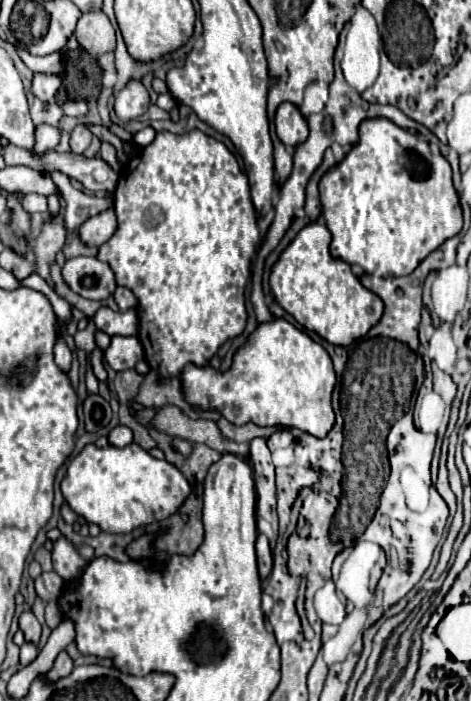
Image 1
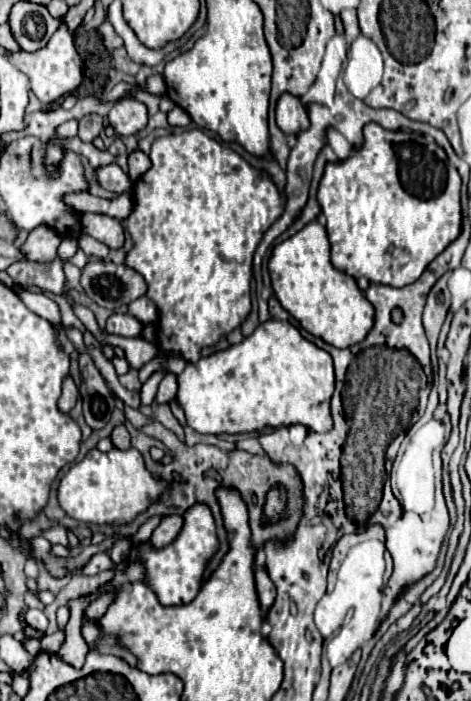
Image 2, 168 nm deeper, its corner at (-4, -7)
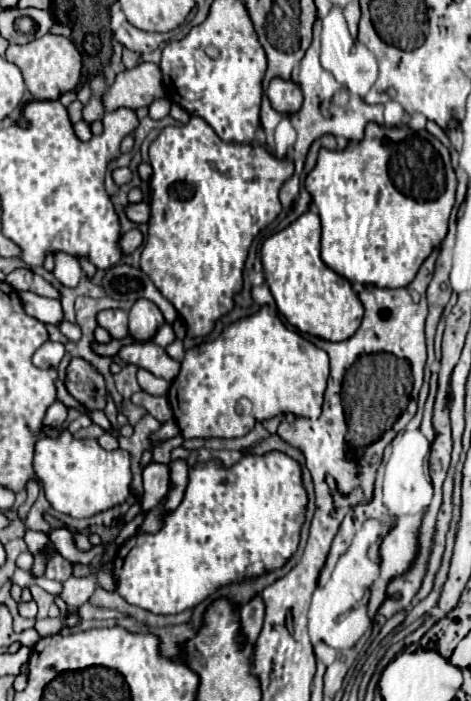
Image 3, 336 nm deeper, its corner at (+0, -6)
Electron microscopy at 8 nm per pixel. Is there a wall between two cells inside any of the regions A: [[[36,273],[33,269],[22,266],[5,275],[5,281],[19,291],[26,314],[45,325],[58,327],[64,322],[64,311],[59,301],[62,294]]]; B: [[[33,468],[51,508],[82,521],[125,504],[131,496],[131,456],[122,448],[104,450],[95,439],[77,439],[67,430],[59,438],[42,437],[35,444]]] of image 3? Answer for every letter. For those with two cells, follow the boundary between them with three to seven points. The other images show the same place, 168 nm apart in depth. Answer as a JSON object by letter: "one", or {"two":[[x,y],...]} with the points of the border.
{"A":{"two":[[19,291],[29,290],[58,300]]},"B":"one"}

